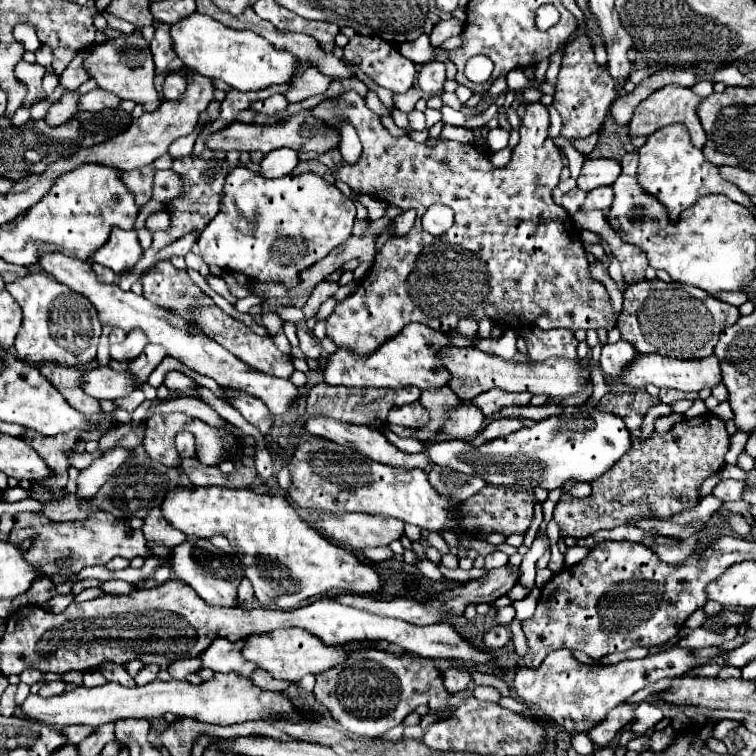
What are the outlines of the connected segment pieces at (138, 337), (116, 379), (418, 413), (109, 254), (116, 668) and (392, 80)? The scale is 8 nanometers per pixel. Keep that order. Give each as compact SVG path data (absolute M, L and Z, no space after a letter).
M132 331L118 345L110 345L110 359L114 361L132 361L146 347L146 335L142 331Z
M96 367L84 373L82 379L84 393L92 395L94 399L118 399L132 393L134 377L128 371L114 371L110 367Z
M418 401L398 407L396 411L390 411L388 415L388 423L392 425L402 425L408 429L422 429L428 423L428 409L424 409Z
M120 227L112 229L108 243L92 255L94 263L110 267L114 273L132 269L144 255L144 249L138 243L136 231L124 231Z
M104 663L100 665L100 673L108 679L108 681L114 681L114 683L120 683L124 687L134 687L134 679L126 673L124 665L116 665L116 663Z
M352 37L344 47L344 59L366 73L376 85L390 89L392 93L406 93L414 87L414 63L402 57L394 45L384 43L380 37Z

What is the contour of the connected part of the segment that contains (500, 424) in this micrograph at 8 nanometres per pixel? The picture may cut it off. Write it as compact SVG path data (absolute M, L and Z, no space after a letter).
M492 419L482 431L480 435L476 435L474 439L470 439L470 445L480 445L480 443L486 443L488 439L498 439L498 437L504 437L504 435L510 435L514 431L522 429L522 421L520 419Z

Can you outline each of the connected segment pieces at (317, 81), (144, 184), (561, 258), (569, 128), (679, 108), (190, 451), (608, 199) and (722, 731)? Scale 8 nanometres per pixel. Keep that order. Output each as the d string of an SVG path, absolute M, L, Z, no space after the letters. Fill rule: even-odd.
M308 67L300 77L296 77L296 81L290 83L290 89L284 93L284 97L288 103L300 103L312 95L322 95L330 83L332 79L320 75L316 67Z
M146 165L146 167L140 167L140 169L132 169L132 171L120 171L120 179L128 187L128 191L132 191L138 209L142 209L152 197L154 173L156 171L154 171L152 165Z
M356 91L344 93L334 103L320 103L312 109L312 113L324 119L328 125L340 129L336 115L346 115L356 127L362 141L362 157L356 165L348 165L340 151L328 153L300 153L300 161L322 161L330 167L336 179L348 183L358 195L366 193L380 201L392 201L406 209L416 209L418 217L414 227L404 237L388 239L376 255L376 261L368 275L362 279L358 289L338 303L332 315L326 319L326 335L344 349L354 351L360 357L376 351L384 341L398 335L404 325L418 321L438 331L452 331L460 319L476 319L482 317L492 319L496 325L506 327L540 327L540 329L558 329L566 327L572 331L578 329L612 329L616 325L616 315L610 307L610 297L606 287L592 279L590 265L586 259L586 251L580 239L580 231L576 235L574 221L568 211L554 203L552 189L560 181L562 159L558 147L548 137L550 115L546 105L532 103L526 105L526 115L520 119L518 145L512 151L512 159L506 167L496 169L482 151L474 145L458 143L458 141L438 141L434 147L414 143L408 135L392 137L388 129L382 125L380 117L370 111L364 99ZM432 203L444 203L454 211L454 225L444 235L430 235L422 231L420 219Z
M588 35L578 37L576 41L568 43L562 67L556 79L556 93L554 93L554 107L562 115L562 137L574 141L576 137L588 137L600 129L604 123L612 103L617 97L617 86L606 69L600 69L594 61L594 49Z
M666 85L662 87L660 91L652 93L648 99L644 99L636 111L634 111L634 117L630 121L630 135L652 135L654 131L666 127L666 125L674 125L674 123L682 123L688 133L690 133L690 139L692 143L702 149L704 141L706 141L706 133L700 125L700 119L696 115L696 107L700 105L700 97L696 97L692 93L692 89L686 89L686 87L674 87L674 85Z
M181 431L175 437L176 449L180 451L180 457L196 457L195 438L188 431Z
M598 187L598 189L592 189L584 201L584 209L590 211L590 209L600 209L600 211L608 211L610 205L612 205L612 199L614 199L614 193L612 193L612 187Z
M724 719L716 723L716 739L722 740L732 729L740 725L739 722L730 719Z

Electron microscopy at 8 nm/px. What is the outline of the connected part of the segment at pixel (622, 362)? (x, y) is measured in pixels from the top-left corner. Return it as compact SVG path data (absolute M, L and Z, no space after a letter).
M628 341L604 345L600 355L600 367L608 377L616 377L620 375L620 371L624 371L624 367L628 367L628 363L632 363L632 359L636 359L636 355L640 353Z

